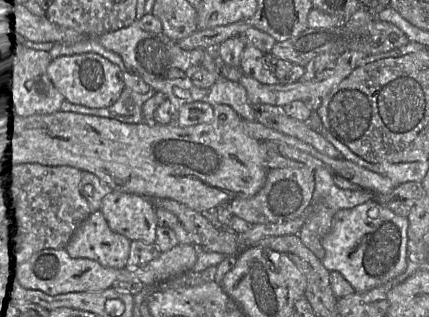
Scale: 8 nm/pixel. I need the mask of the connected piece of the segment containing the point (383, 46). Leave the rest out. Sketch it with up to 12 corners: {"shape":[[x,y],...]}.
{"shape":[[376,18],[357,31],[308,27],[270,53],[305,67],[324,52],[374,55],[409,42]]}

